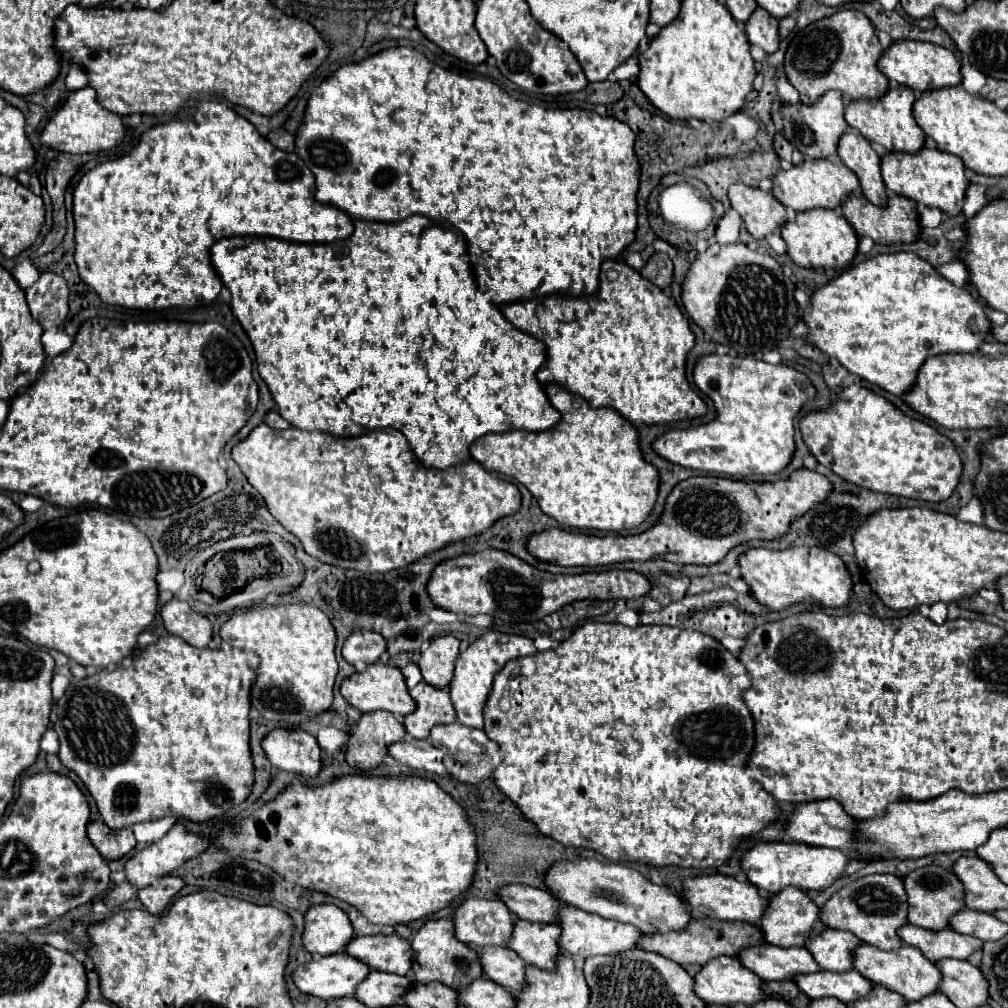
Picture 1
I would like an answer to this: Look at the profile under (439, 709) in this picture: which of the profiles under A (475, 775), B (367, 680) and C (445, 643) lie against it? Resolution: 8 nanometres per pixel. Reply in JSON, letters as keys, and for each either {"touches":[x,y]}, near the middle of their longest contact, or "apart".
{"A":{"touches":[440,724]},"B":{"touches":[414,701]},"C":{"touches":[434,686]}}

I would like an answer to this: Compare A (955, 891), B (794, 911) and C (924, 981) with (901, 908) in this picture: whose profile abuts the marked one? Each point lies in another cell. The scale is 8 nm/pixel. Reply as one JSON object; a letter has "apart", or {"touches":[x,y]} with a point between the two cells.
{"A":{"touches":[907,898]},"B":{"touches":[823,919]},"C":{"touches":[882,949]}}

